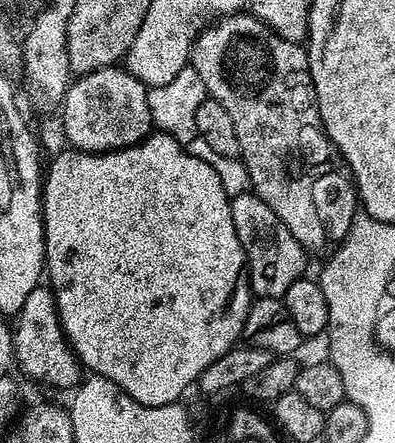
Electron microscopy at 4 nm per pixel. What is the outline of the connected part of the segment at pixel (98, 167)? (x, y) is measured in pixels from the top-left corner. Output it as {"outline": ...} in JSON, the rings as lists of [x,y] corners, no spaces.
{"outline":[[[153,131],[139,141],[137,145],[131,145],[125,149],[116,149],[113,153],[81,153],[79,151],[67,151],[68,153],[60,153],[52,161],[52,166],[47,166],[46,176],[42,181],[42,208],[44,211],[44,264],[46,266],[46,277],[50,282],[50,288],[55,293],[57,303],[57,313],[60,316],[61,326],[64,334],[68,338],[73,351],[76,353],[77,359],[81,366],[89,374],[105,377],[110,379],[120,388],[123,393],[130,395],[138,403],[149,405],[150,407],[162,407],[163,405],[174,405],[181,400],[180,396],[187,391],[191,385],[197,384],[200,374],[206,371],[206,367],[210,367],[210,363],[214,363],[214,359],[218,359],[222,355],[226,355],[241,340],[244,324],[246,323],[246,315],[249,307],[252,306],[254,294],[248,284],[248,275],[246,272],[246,258],[244,256],[244,248],[238,239],[238,231],[234,231],[234,215],[232,214],[232,202],[230,193],[224,190],[224,181],[220,178],[220,173],[208,161],[203,161],[200,157],[195,157],[185,146],[179,145],[174,138],[166,133]]]}

